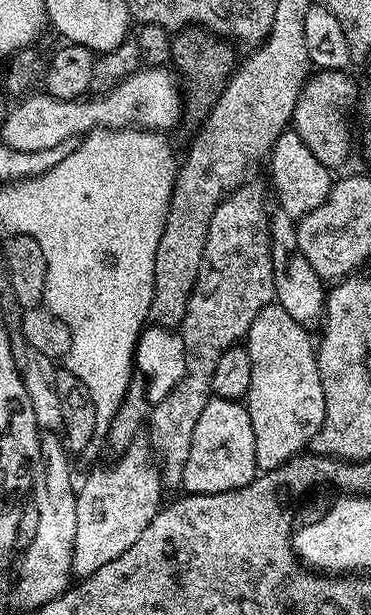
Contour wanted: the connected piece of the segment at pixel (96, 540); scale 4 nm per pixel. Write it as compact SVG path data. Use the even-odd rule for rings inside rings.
M135 442L117 458L115 464L98 468L86 476L77 489L76 538L72 546L72 573L75 577L91 576L112 558L120 558L152 522L163 503L162 473L152 459L149 443Z

